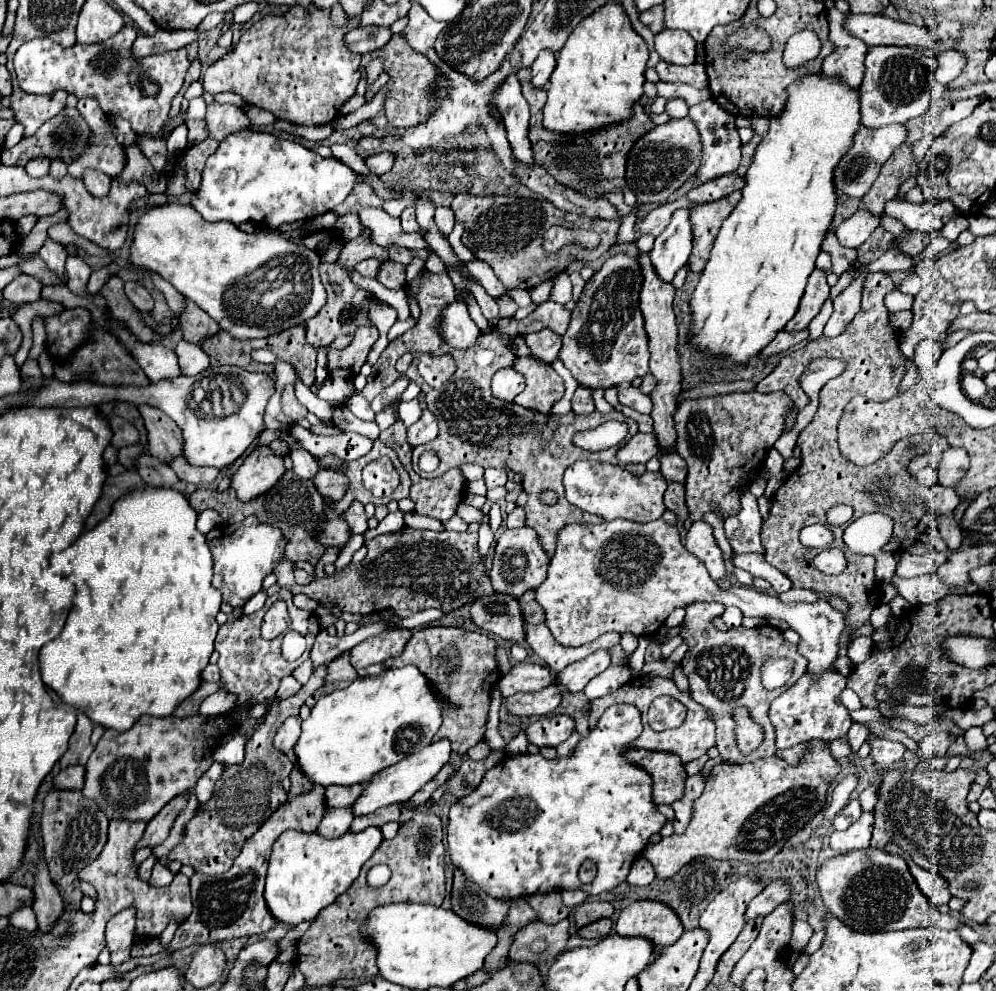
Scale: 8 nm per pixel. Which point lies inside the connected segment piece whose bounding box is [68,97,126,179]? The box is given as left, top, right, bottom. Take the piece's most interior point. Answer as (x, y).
(104, 153)

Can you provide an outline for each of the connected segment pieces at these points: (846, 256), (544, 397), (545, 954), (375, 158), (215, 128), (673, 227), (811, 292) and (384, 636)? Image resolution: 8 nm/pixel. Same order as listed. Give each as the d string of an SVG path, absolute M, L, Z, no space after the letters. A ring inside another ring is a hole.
M828 231L824 243L822 243L822 251L828 251L832 257L832 273L842 275L848 269L856 267L856 249L846 249L842 245L838 245L838 239L834 235L834 231Z
M532 355L516 357L512 367L526 377L526 389L514 401L522 407L550 413L552 405L564 395L562 377L552 369L548 361L542 361Z
M532 921L520 929L510 947L510 961L530 961L534 965L548 963L566 951L570 933L570 921L560 921L558 925L546 925L542 921Z
M380 151L380 153L374 153L374 155L368 155L364 157L364 165L368 167L370 173L374 173L376 177L388 173L394 165L394 155L390 151Z
M210 103L208 113L206 113L206 129L208 137L222 141L226 135L236 133L240 129L250 127L250 121L246 113L236 107L236 105L220 105L220 103Z
M690 207L678 209L666 229L656 237L654 249L650 253L654 269L664 281L672 281L676 271L688 263L692 239Z
M816 267L812 271L810 279L808 279L804 297L802 297L800 307L798 307L798 313L788 321L786 329L788 331L800 331L800 329L808 327L808 323L820 311L822 303L828 299L828 293L830 293L830 287L828 287L828 281L826 281L826 273Z
M402 627L386 629L374 637L368 637L360 645L356 645L350 651L352 653L350 661L356 669L364 669L368 665L386 661L390 657L398 657L404 651L410 637L412 637L410 629L402 629Z

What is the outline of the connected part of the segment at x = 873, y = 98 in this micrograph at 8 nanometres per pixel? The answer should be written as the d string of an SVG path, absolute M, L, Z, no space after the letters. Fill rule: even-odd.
M874 45L868 47L864 61L864 79L862 79L862 125L866 127L882 127L888 123L906 123L912 117L922 115L930 101L930 87L934 83L934 73L938 69L938 61L934 55L914 49L914 47L898 47L898 45Z

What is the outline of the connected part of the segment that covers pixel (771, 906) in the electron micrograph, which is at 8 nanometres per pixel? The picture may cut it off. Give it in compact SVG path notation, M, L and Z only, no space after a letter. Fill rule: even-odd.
M774 879L766 885L766 889L756 895L748 909L746 909L746 917L748 919L754 919L758 915L768 915L772 913L780 903L788 901L790 899L790 881L780 881L780 879Z

